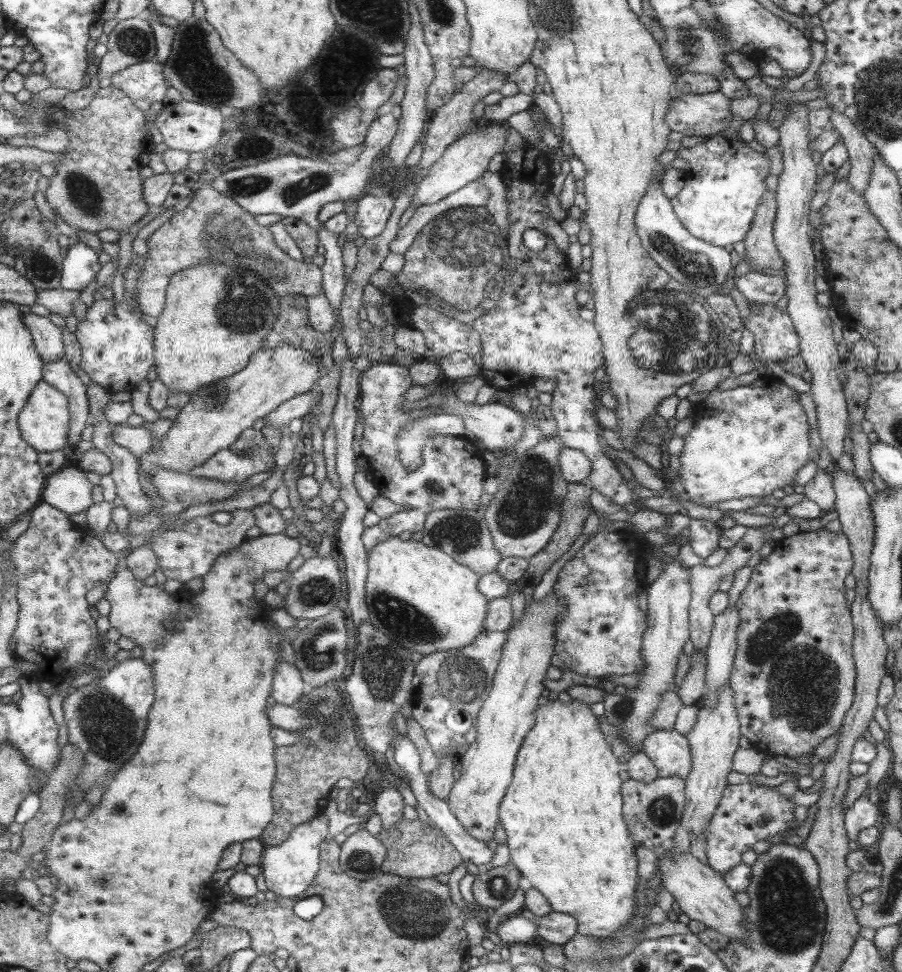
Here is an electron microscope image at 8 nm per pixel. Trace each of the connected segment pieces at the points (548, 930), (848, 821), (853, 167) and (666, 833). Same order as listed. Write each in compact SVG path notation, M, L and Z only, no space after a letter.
M551 911L538 917L536 933L551 945L564 945L576 932L577 921L569 914Z
M865 794L859 796L844 811L844 829L847 830L848 840L856 841L857 834L873 826L881 816L883 815L879 812L879 804L870 803Z
M829 110L829 122L840 134L847 150L850 170L846 179L856 192L863 196L861 192L869 186L869 175L872 174L876 149L861 132L857 131L848 116Z
M677 776L645 783L627 779L621 786L624 795L624 821L637 846L657 849L670 841L679 829L686 802L685 782Z

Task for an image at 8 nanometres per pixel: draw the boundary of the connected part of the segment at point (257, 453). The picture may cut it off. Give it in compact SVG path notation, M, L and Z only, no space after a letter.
M252 428L241 431L233 446L217 451L201 465L191 467L188 473L219 482L241 483L253 474L267 472L274 466L273 446L267 446L267 437L263 436L264 433Z

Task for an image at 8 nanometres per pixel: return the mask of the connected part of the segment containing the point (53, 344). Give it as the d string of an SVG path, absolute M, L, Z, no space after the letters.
M33 312L23 314L25 325L33 333L34 342L44 362L55 363L65 354L65 342L61 328L51 322L51 318Z

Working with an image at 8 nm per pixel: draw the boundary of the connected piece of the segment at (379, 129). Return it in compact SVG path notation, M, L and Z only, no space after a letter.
M388 100L381 104L377 108L377 117L371 121L367 129L359 157L350 165L339 162L327 164L325 160L328 158L309 160L309 158L283 155L261 162L257 166L228 170L214 178L209 186L217 189L217 192L224 193L225 196L232 197L244 212L251 213L253 217L260 214L276 214L281 217L297 218L317 233L320 227L316 217L319 209L329 202L343 203L345 200L360 197L360 192L371 179L377 165L375 156L381 150L385 150L391 138L395 136L400 116L400 105Z

